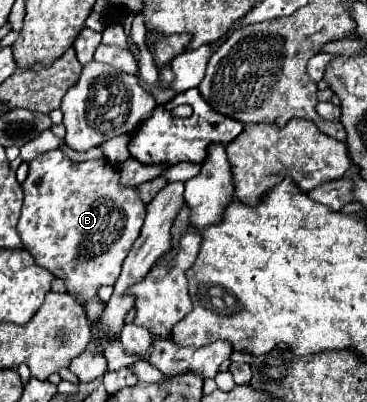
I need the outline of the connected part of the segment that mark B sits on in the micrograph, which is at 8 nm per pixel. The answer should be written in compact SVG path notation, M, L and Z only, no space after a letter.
M50 150L30 162L28 178L22 182L24 206L18 222L22 244L40 266L44 266L56 278L62 278L66 292L78 300L92 300L98 296L100 286L116 282L122 262L144 224L144 202L138 198L134 188L120 186L118 180L118 168L108 164L106 158L72 162L60 150Z

